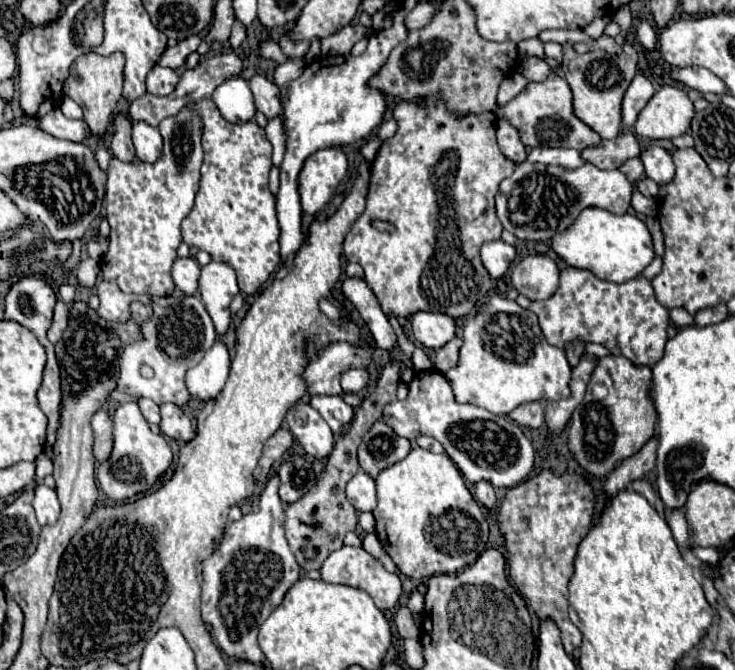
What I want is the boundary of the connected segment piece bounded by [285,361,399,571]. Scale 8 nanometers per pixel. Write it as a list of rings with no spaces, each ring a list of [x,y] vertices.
[[[395,361],[393,365],[389,365],[381,371],[381,377],[377,381],[375,391],[355,409],[353,423],[349,425],[349,429],[343,435],[337,437],[335,447],[333,447],[331,455],[327,457],[327,461],[323,465],[323,473],[317,479],[317,483],[313,485],[313,489],[309,489],[309,493],[305,493],[305,497],[301,497],[301,501],[291,503],[287,507],[287,511],[285,511],[285,537],[287,537],[289,547],[291,547],[297,563],[301,565],[303,571],[321,569],[325,557],[329,557],[331,551],[335,551],[343,545],[345,533],[355,531],[357,511],[349,505],[349,501],[345,497],[345,485],[361,469],[357,463],[357,447],[361,443],[363,433],[367,433],[371,429],[371,425],[381,419],[383,407],[389,401],[397,399],[397,395],[395,395],[397,385],[399,385],[399,361]]]

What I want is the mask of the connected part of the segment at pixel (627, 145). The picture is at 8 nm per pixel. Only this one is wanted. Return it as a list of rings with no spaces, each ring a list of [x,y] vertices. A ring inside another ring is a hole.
[[[621,131],[611,141],[601,141],[597,147],[583,149],[585,161],[597,165],[599,169],[619,169],[627,159],[637,155],[641,155],[641,147],[631,131]]]

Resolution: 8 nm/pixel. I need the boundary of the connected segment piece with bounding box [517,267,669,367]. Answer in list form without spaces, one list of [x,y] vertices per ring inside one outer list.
[[[569,267],[561,271],[561,285],[553,297],[547,301],[527,301],[519,295],[517,303],[539,317],[545,339],[555,347],[563,347],[565,341],[575,339],[585,343],[593,341],[605,345],[613,355],[623,355],[635,365],[647,367],[655,367],[655,363],[663,357],[669,311],[657,303],[651,281],[645,277],[613,283],[595,277],[591,271]]]

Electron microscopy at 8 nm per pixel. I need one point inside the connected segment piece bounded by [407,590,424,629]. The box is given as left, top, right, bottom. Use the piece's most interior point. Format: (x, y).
(415, 603)

